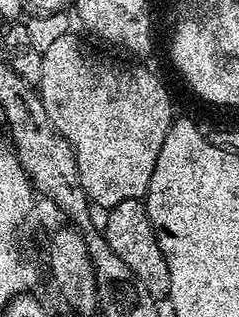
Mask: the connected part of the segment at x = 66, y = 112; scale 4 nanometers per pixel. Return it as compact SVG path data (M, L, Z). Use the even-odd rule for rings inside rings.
M70 31L64 33L41 50L43 71L36 85L40 90L44 111L48 111L48 119L52 119L56 131L68 139L76 155L78 178L86 196L95 206L103 205L103 210L109 211L116 203L124 203L124 199L145 198L160 147L164 147L164 139L176 120L174 101L165 83L152 70L142 65L125 65L122 61L101 57L73 35Z

